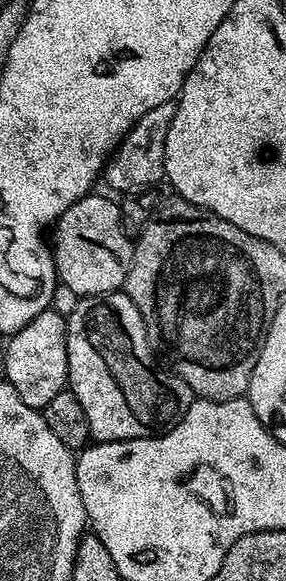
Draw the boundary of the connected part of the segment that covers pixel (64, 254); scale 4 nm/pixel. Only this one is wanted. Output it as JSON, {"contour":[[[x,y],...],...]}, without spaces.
{"contour":[[[97,194],[85,195],[68,207],[55,224],[57,236],[51,239],[52,266],[55,268],[56,278],[63,285],[67,285],[67,289],[75,289],[79,297],[107,295],[110,291],[118,290],[124,284],[133,260],[133,243],[130,236],[126,235],[124,227],[121,226],[120,206],[116,202],[112,203],[108,199],[110,198],[108,194],[105,194],[106,196]]]}

